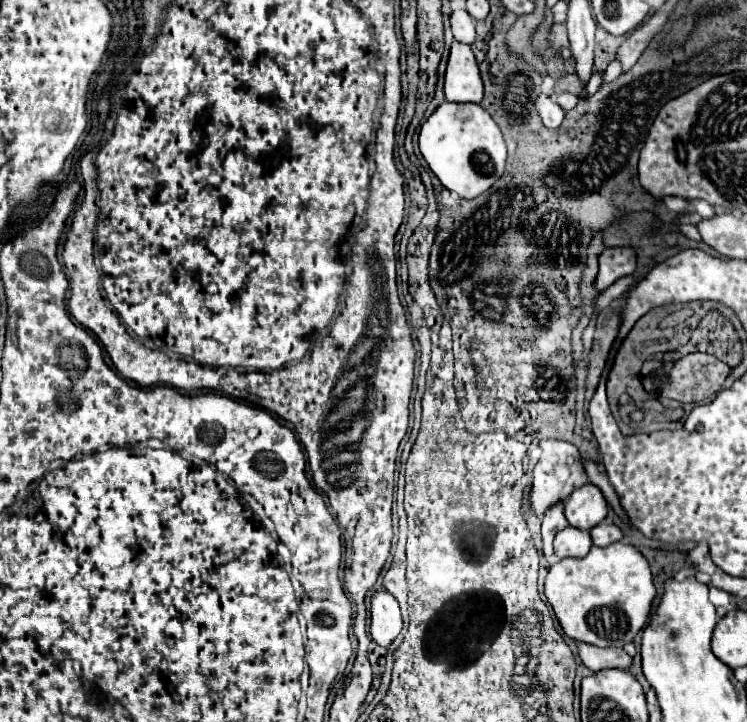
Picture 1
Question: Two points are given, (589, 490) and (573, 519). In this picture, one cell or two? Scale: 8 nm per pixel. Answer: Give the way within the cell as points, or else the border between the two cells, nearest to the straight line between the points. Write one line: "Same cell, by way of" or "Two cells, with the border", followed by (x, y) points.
Same cell, by way of (583, 510)

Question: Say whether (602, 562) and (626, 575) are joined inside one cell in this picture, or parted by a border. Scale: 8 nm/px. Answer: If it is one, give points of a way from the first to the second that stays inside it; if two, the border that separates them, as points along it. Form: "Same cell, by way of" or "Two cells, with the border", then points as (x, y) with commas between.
Same cell, by way of (619, 564)

